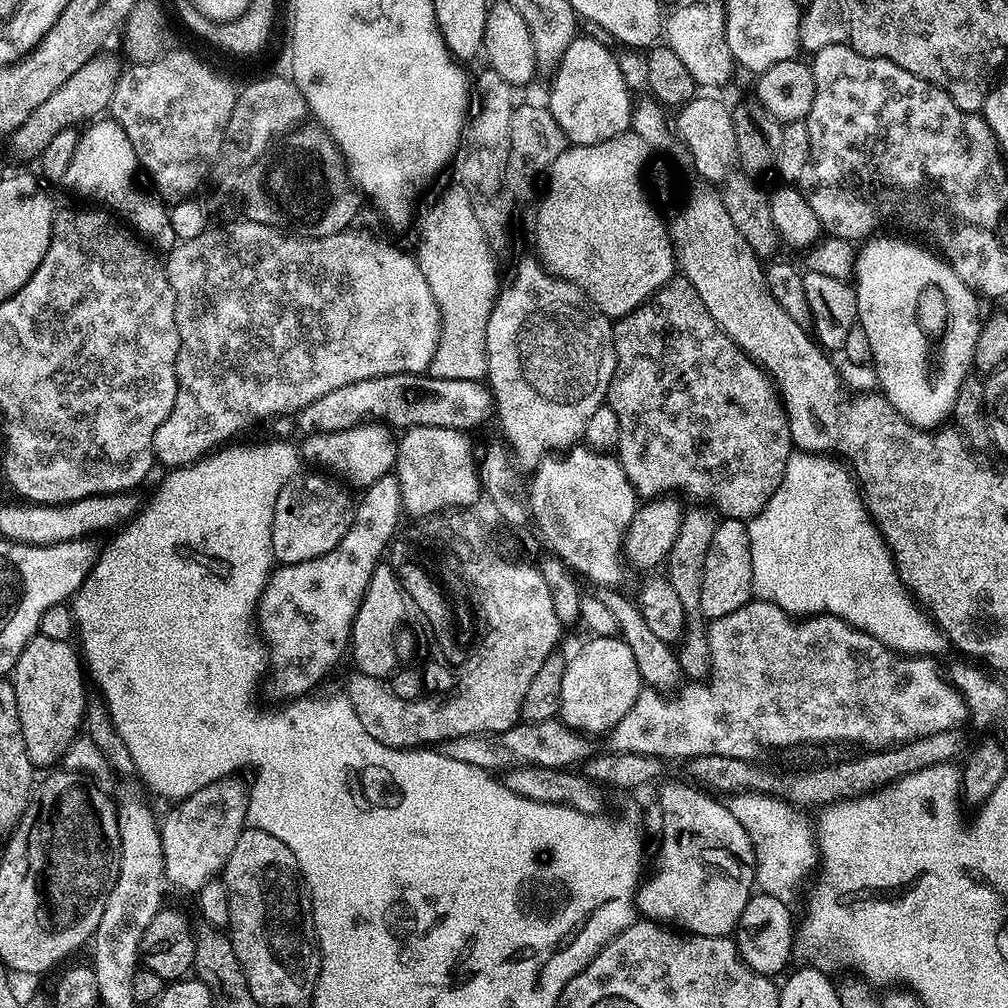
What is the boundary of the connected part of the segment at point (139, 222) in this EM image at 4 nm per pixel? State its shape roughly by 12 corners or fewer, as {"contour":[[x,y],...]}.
{"contour":[[111,118],[79,133],[62,183],[145,241],[175,248],[169,209]]}

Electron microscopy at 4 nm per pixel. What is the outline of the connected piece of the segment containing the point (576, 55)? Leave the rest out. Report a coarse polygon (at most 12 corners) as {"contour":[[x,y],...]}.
{"contour":[[577,35],[546,107],[569,145],[633,127],[615,54]]}

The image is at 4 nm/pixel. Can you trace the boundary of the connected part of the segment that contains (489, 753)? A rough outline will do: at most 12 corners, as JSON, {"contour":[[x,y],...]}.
{"contour":[[555,718],[445,740],[444,755],[489,770],[568,770],[593,755]]}

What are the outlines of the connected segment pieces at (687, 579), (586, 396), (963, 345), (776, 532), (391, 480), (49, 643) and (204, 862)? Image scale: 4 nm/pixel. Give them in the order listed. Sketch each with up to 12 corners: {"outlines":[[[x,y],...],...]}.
{"outlines":[[[683,513],[666,579],[684,611],[678,668],[703,677],[712,663],[702,574],[718,520]],[[522,261],[486,326],[515,467],[583,437],[613,321]],[[882,234],[859,249],[856,319],[882,395],[915,428],[973,371],[977,293]],[[793,451],[747,521],[753,597],[935,657],[857,477]],[[392,474],[334,550],[280,564],[254,620],[272,692],[307,697],[352,623],[404,507]],[[33,636],[10,679],[33,769],[85,723],[81,657]],[[223,776],[163,817],[164,875],[199,893],[244,832],[249,785]]]}

